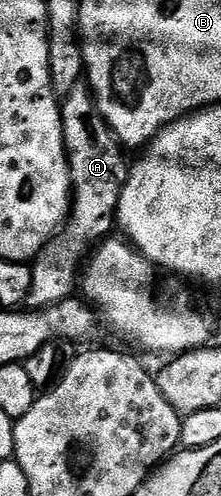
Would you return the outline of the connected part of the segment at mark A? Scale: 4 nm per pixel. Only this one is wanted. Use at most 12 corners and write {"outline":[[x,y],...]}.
{"outline":[[88,84],[60,102],[73,196],[32,262],[27,305],[78,292],[131,168]]}

